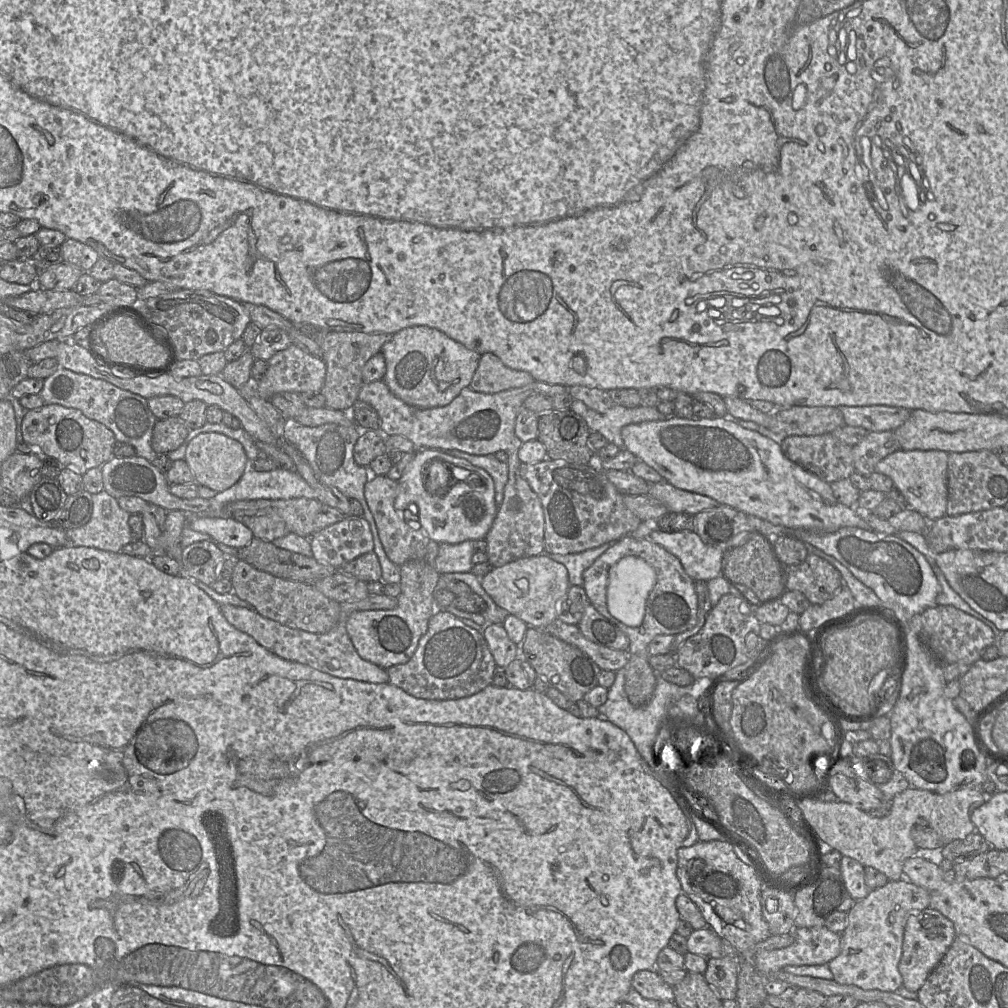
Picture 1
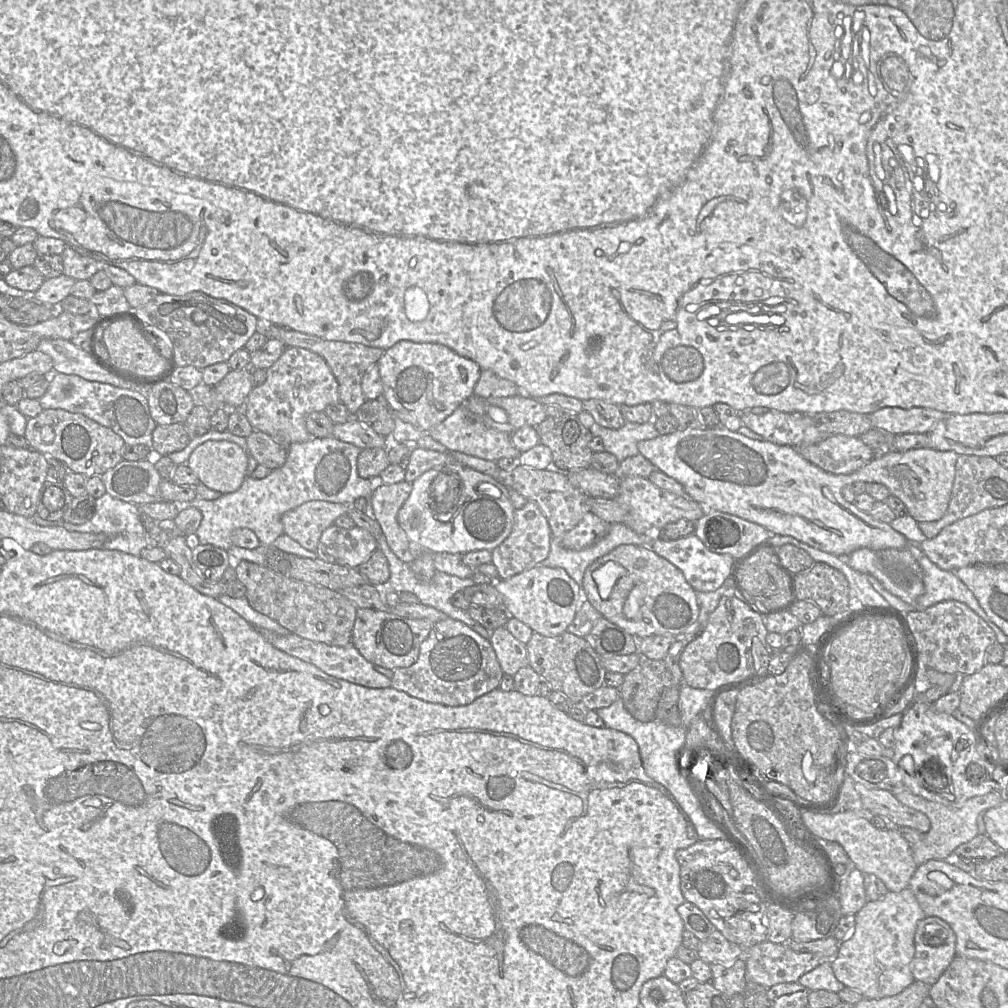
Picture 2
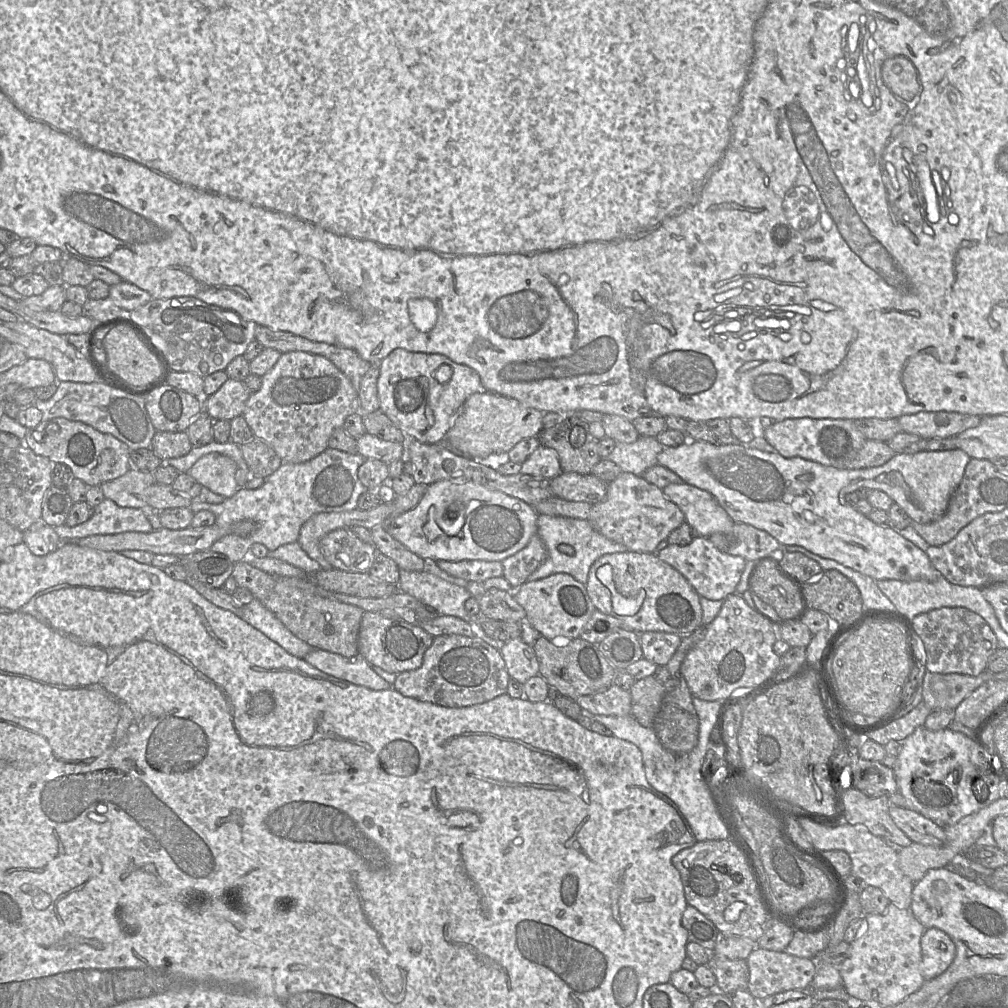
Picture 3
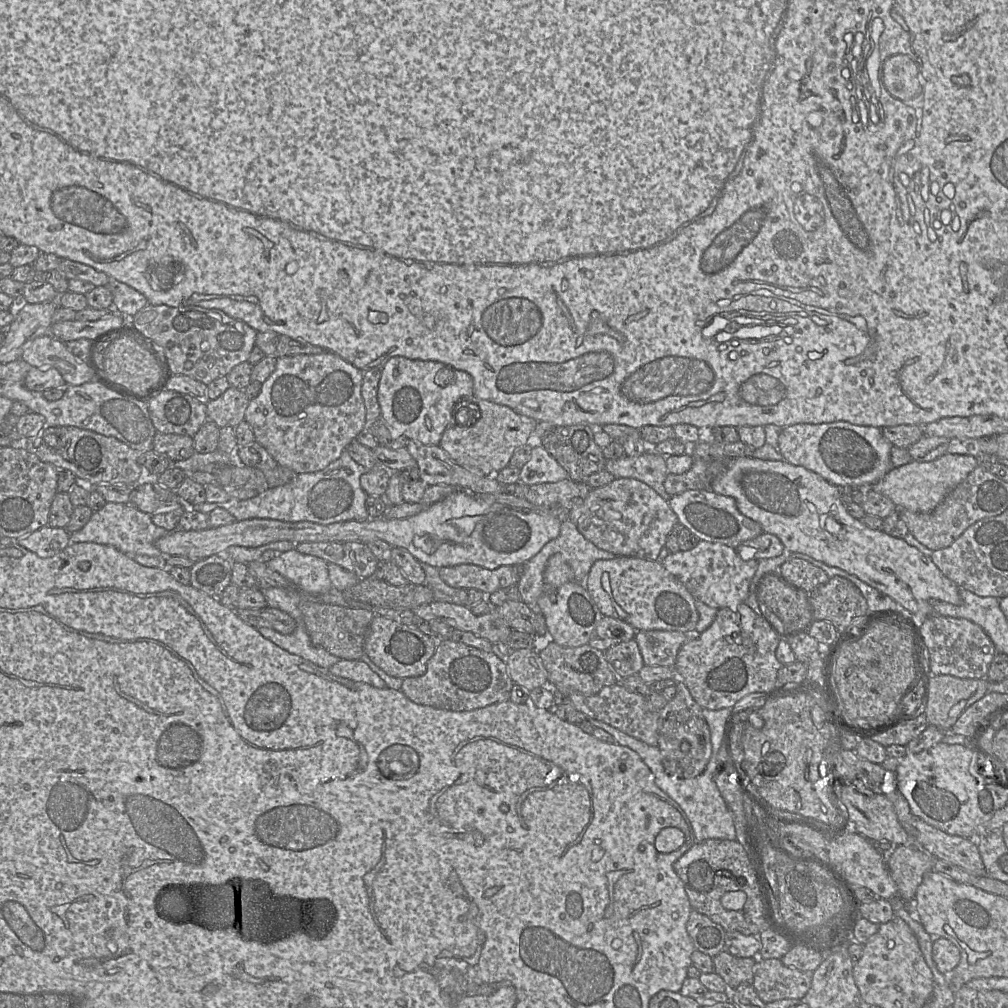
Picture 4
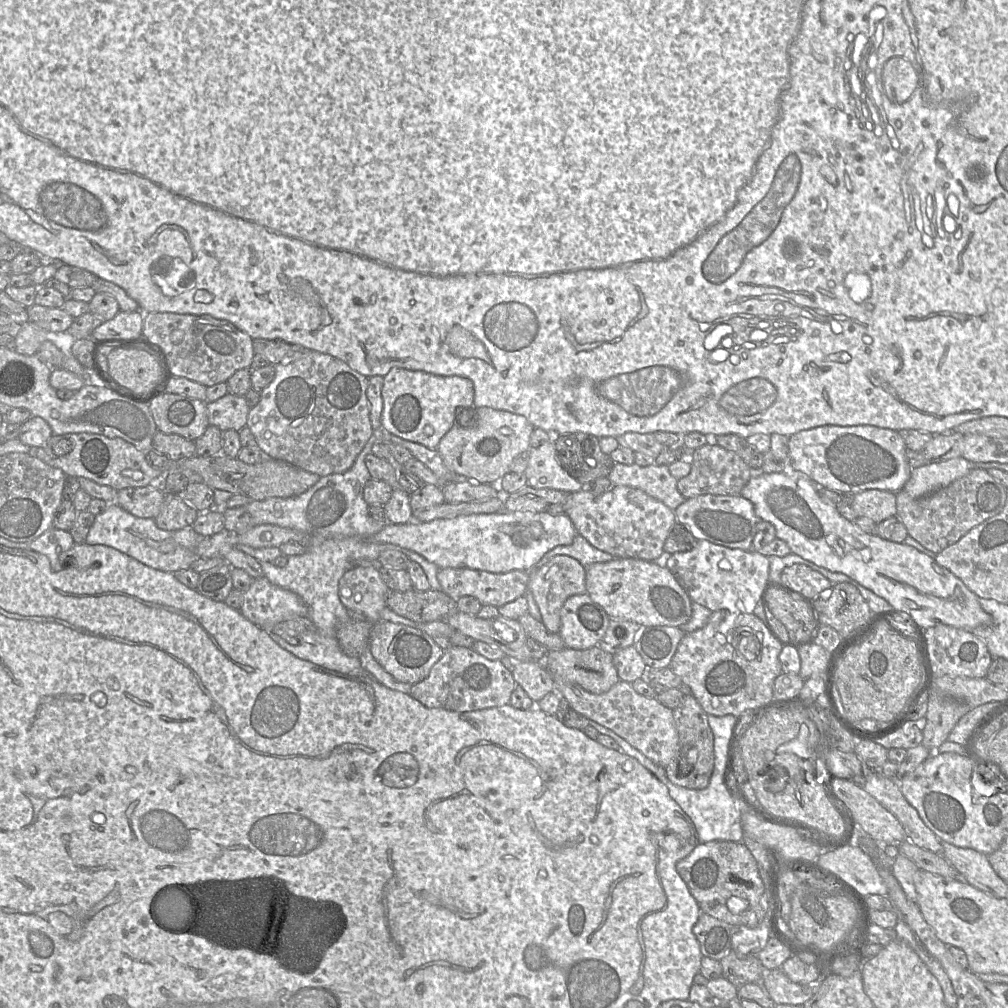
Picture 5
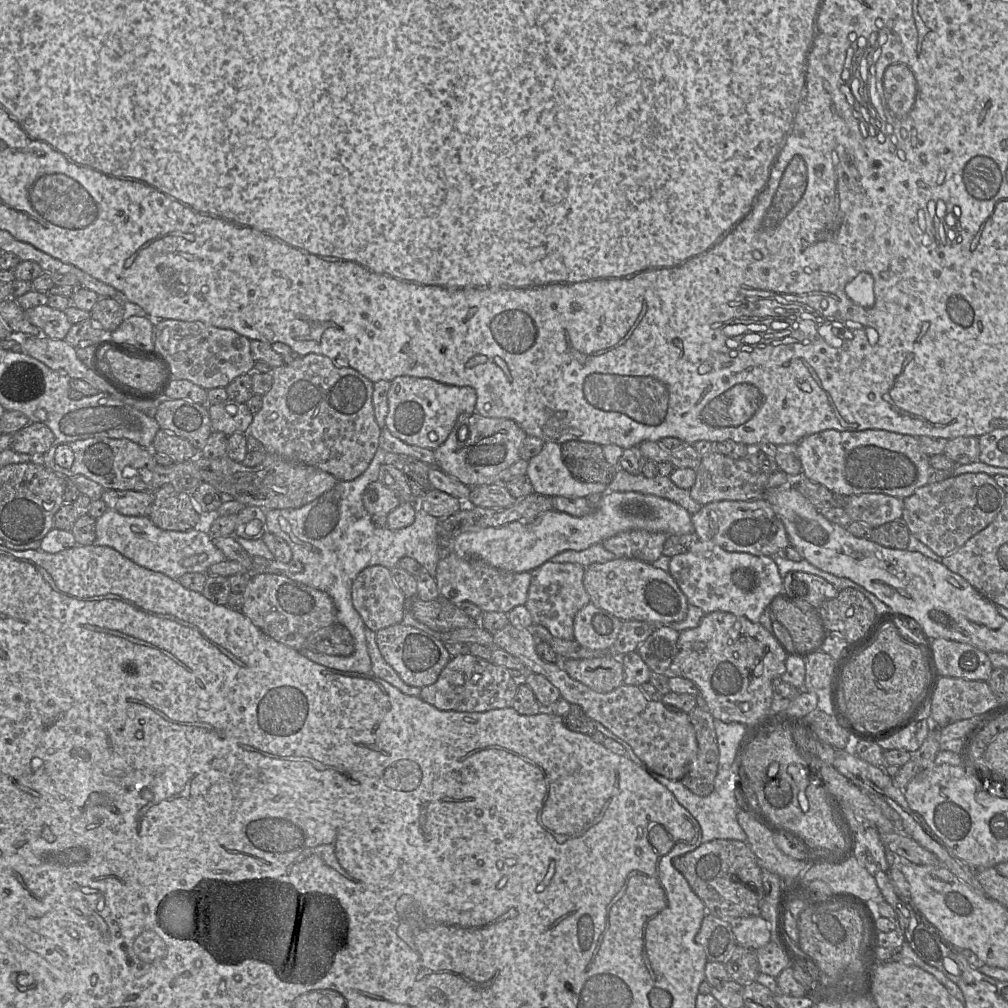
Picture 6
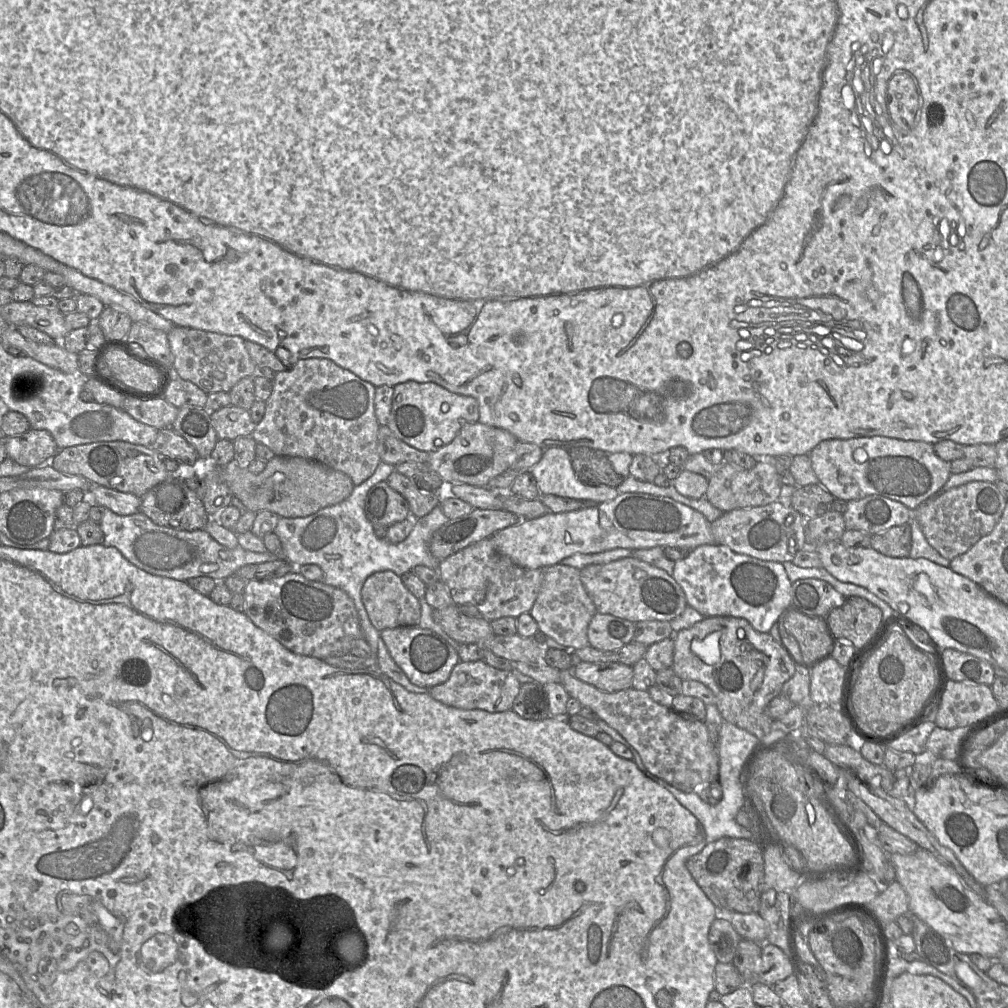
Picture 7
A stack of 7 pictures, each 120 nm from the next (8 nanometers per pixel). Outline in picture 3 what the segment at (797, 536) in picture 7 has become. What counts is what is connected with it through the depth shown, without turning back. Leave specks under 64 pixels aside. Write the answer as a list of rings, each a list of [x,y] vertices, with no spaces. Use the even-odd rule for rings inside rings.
[[[687,483],[669,484],[663,494],[675,503],[685,516],[685,521],[699,536],[709,537],[733,527],[734,521],[707,491]]]

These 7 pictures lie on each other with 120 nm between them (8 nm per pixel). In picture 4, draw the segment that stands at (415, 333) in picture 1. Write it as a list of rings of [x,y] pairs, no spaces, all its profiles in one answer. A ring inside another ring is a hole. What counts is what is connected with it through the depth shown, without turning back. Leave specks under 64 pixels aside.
[[[395,356],[381,368],[380,419],[398,434],[424,445],[439,445],[453,408],[460,400],[471,396],[474,396],[472,376],[442,362]]]

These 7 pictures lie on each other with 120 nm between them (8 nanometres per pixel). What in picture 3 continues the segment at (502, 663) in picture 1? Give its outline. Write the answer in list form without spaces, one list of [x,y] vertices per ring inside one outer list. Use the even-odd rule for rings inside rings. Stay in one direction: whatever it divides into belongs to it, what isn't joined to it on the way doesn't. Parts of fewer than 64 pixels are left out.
[[[521,638],[503,643],[499,649],[510,678],[524,684],[539,674],[539,663],[533,647]]]

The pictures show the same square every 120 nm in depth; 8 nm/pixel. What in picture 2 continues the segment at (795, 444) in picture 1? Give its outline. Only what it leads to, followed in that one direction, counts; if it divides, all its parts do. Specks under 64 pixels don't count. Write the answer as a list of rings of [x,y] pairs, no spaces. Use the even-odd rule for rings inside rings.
[[[830,435],[824,440],[797,447],[810,463],[831,474],[851,474],[870,462],[875,451],[858,436]]]

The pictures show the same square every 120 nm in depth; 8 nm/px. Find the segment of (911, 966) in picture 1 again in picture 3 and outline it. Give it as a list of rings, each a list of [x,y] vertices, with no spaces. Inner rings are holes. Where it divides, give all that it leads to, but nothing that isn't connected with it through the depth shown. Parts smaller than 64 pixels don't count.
[[[926,928],[920,940],[920,972],[924,980],[941,975],[956,956],[956,946],[944,931],[938,928]]]

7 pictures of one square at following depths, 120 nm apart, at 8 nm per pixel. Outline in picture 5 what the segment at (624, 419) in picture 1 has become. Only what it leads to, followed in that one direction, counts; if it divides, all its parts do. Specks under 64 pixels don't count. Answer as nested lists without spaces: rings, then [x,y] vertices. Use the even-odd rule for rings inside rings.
[[[615,463],[608,476],[613,486],[640,489],[675,510],[686,498],[679,492],[677,481],[667,465],[639,466]]]

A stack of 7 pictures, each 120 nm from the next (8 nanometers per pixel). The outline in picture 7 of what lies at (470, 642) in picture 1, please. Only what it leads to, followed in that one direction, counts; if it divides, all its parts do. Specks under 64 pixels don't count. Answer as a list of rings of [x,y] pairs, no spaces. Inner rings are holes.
[[[483,660],[459,661],[445,682],[429,688],[429,695],[446,706],[464,710],[503,712],[512,708],[520,690],[521,683],[517,674],[519,673],[494,668]]]

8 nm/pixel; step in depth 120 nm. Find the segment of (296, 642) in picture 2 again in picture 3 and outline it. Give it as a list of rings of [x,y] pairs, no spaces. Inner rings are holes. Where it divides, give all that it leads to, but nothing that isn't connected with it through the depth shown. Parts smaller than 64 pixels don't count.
[[[313,649],[304,660],[330,676],[356,685],[373,690],[386,690],[391,687],[391,684],[379,676],[360,654],[348,658],[326,650]]]

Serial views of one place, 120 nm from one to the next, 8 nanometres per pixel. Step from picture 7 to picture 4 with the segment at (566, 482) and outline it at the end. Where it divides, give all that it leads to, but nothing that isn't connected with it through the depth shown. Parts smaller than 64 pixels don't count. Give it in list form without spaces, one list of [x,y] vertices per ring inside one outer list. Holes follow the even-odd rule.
[[[534,441],[530,460],[521,468],[520,482],[526,485],[554,483],[569,478],[566,470],[546,449]]]

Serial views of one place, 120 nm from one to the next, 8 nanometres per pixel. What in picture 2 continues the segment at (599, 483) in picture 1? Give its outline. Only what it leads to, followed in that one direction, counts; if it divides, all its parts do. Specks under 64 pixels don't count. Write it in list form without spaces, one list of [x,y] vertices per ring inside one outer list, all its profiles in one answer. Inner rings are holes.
[[[518,465],[512,470],[498,470],[493,478],[508,489],[517,491],[527,501],[535,502],[549,524],[552,537],[566,549],[582,550],[599,541],[609,531],[611,524],[590,510],[589,497],[570,482],[565,472],[553,467],[535,469]]]

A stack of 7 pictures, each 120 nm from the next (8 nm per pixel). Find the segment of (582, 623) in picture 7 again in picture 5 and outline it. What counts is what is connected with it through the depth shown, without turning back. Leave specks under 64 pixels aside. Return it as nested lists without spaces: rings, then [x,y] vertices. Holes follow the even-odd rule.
[[[554,556],[542,567],[530,571],[528,591],[534,597],[545,627],[553,633],[559,633],[560,611],[565,601],[573,595],[586,593],[586,568],[571,556]]]

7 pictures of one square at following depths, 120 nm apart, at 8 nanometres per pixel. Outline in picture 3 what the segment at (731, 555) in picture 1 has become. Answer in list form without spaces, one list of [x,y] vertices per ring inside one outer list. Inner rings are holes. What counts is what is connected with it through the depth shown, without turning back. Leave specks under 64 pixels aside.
[[[772,557],[757,562],[749,579],[749,590],[772,607],[783,622],[798,622],[806,613],[796,585]]]

